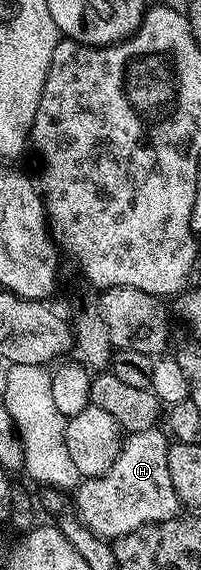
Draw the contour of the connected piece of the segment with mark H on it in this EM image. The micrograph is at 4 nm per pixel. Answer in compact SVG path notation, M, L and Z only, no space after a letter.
M157 427L129 435L121 444L115 465L111 465L105 475L77 484L75 514L81 524L99 538L112 541L140 527L178 518L182 505L177 499L175 487L171 485L171 473L167 470L170 442L170 436Z

